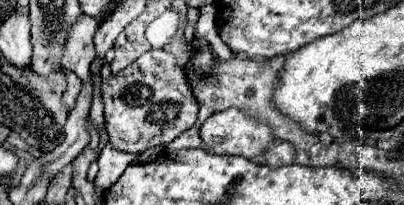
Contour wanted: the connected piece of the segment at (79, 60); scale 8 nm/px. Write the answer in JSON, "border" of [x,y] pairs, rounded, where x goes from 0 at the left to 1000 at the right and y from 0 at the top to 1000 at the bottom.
{"border":[[[205,78],[200,98],[191,98],[191,117],[181,127],[181,156],[171,156],[166,176],[166,215],[161,215],[166,244],[151,302],[161,312],[161,332],[181,341],[205,400],[215,400],[225,371],[220,322],[235,283],[230,185],[235,185],[240,137],[245,117],[235,88]]]}

